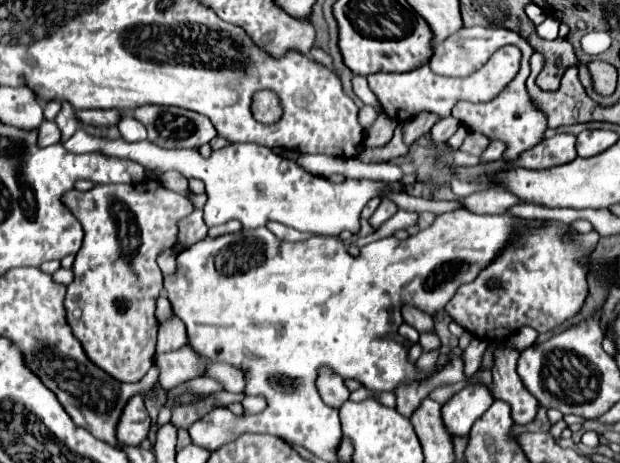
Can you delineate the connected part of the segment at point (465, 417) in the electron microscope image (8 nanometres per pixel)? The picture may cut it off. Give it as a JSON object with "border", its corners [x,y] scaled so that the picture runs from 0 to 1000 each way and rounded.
{"border":[[[781,829],[755,834],[735,847],[719,873],[713,873],[713,903],[716,920],[729,942],[748,946],[761,916],[787,886],[794,873],[794,855]]]}

